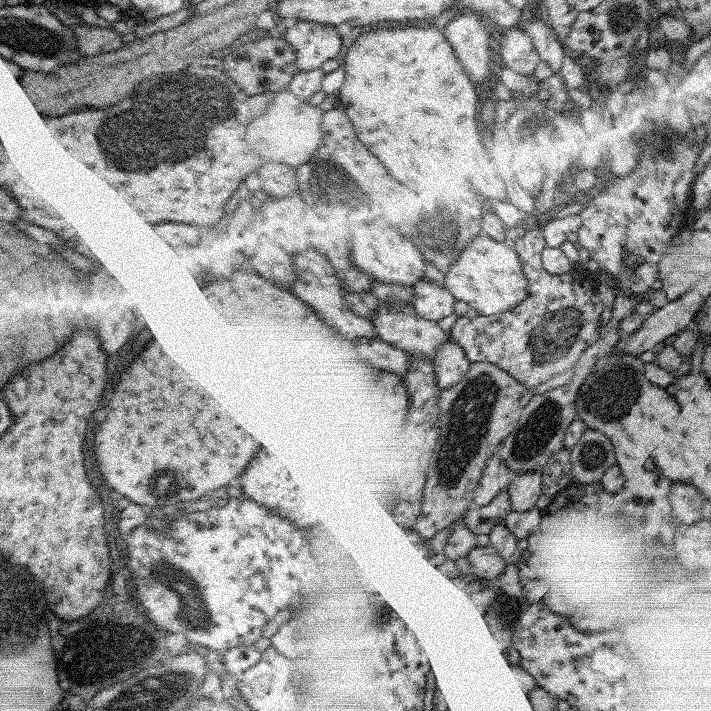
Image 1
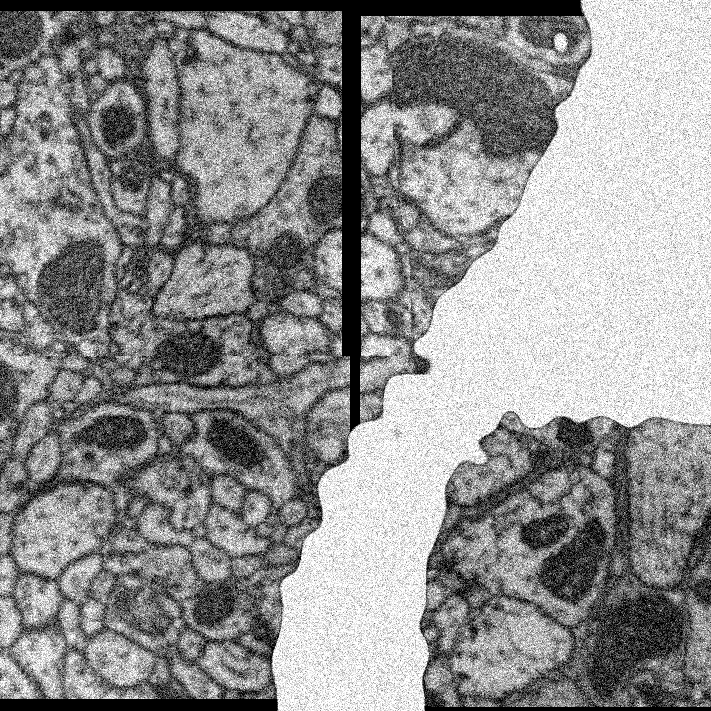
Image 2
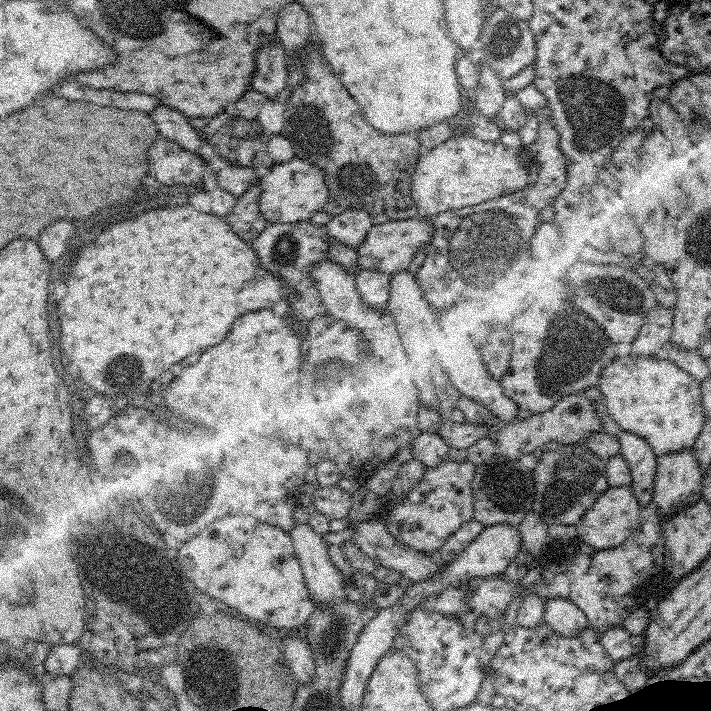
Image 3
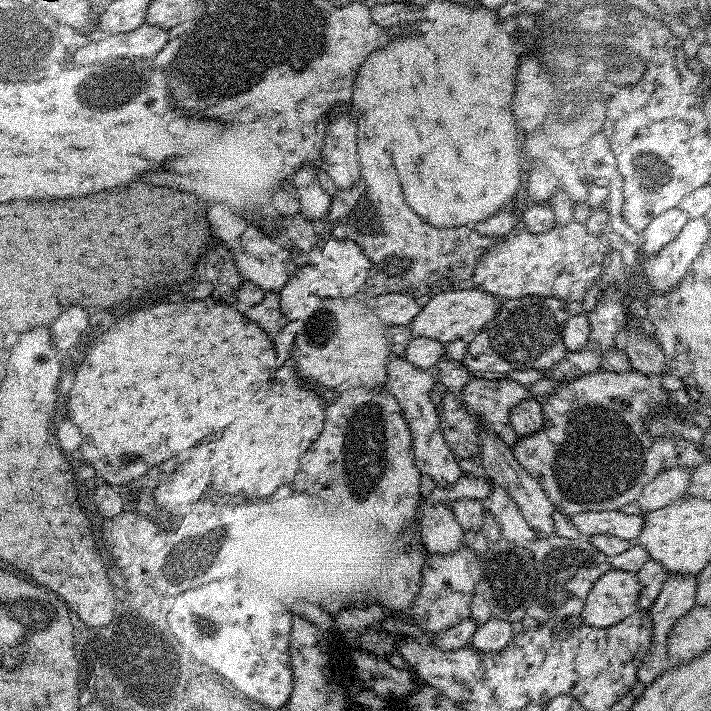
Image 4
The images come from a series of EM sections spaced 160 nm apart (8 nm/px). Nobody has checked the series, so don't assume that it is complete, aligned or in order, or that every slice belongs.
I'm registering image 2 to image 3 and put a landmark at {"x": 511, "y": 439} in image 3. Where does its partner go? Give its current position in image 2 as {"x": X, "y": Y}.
{"x": 212, "y": 562}

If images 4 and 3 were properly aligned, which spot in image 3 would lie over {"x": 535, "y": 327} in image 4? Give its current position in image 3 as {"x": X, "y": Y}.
{"x": 494, "y": 250}

